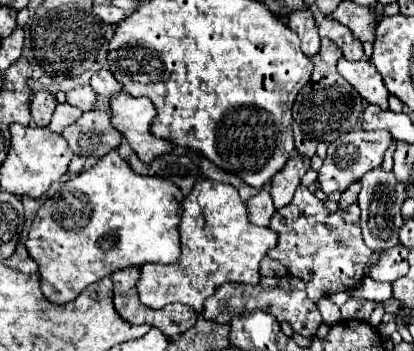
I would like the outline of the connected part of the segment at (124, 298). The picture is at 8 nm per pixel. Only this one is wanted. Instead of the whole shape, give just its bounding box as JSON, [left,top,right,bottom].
[111,267,163,327]

